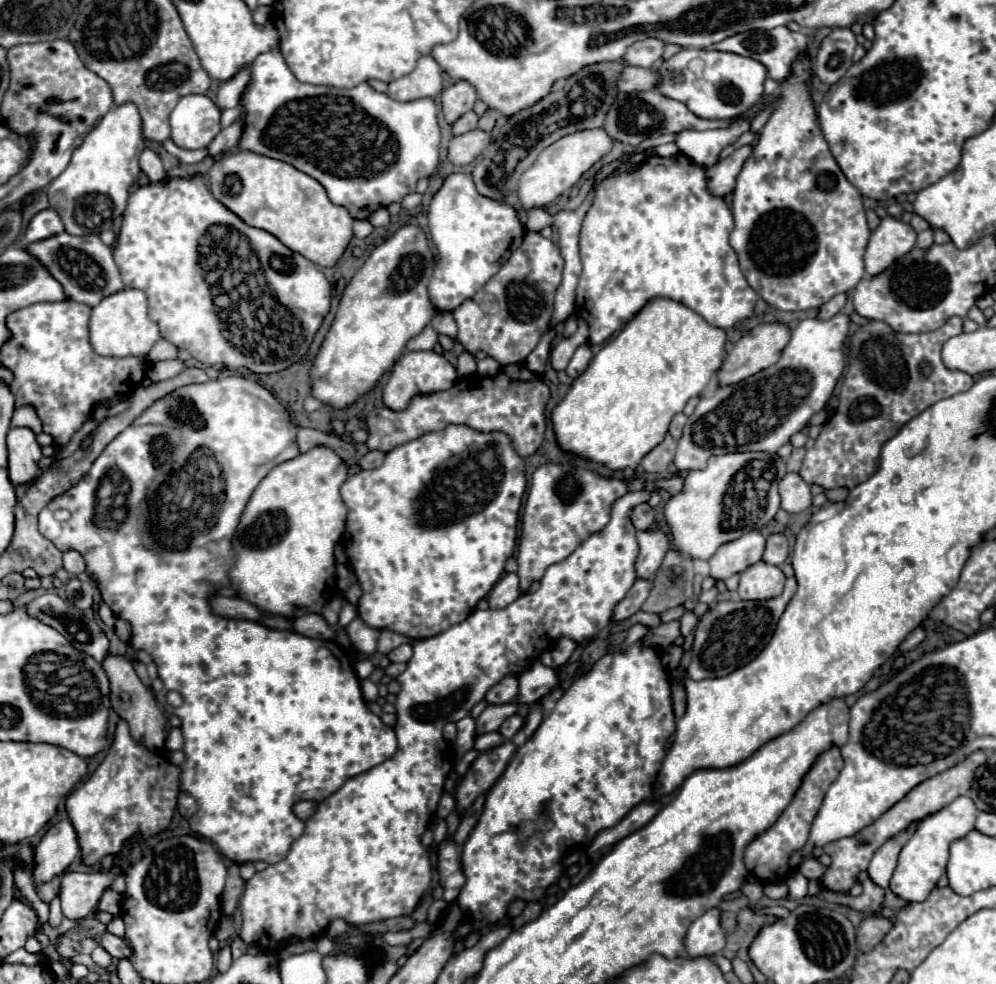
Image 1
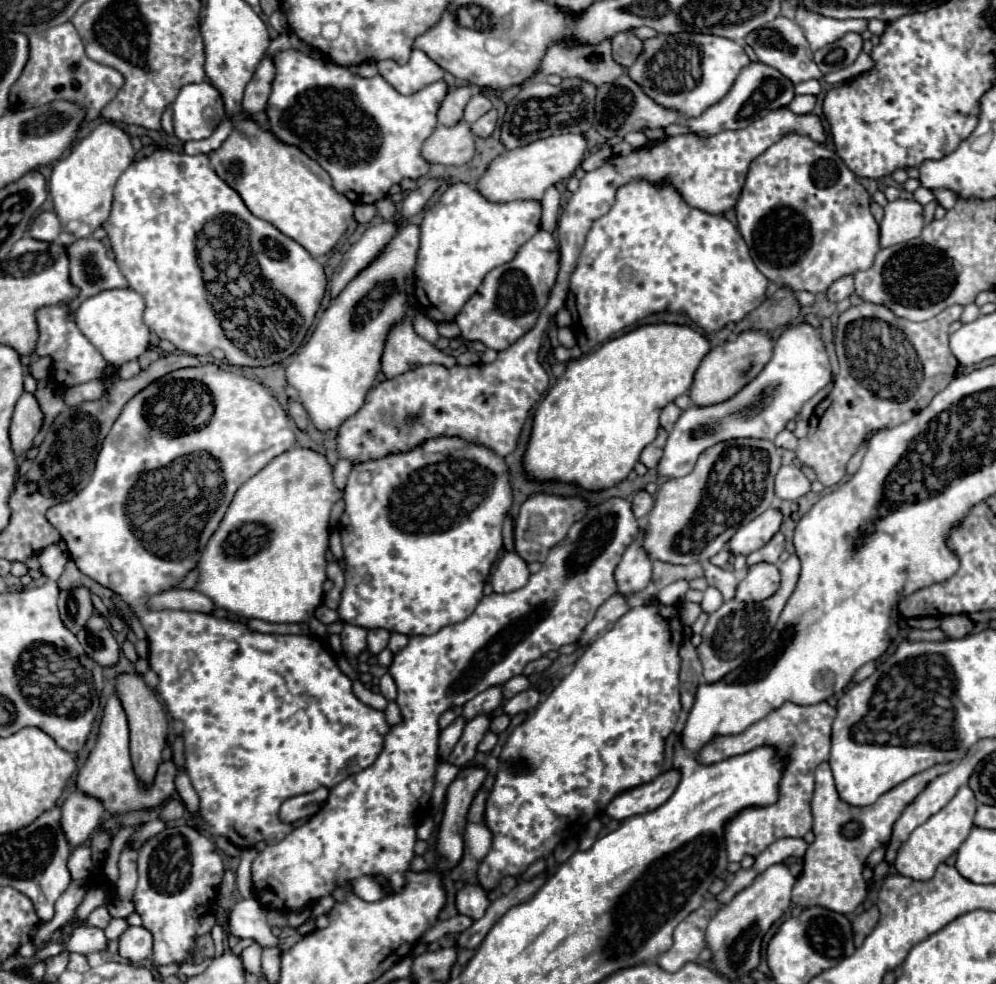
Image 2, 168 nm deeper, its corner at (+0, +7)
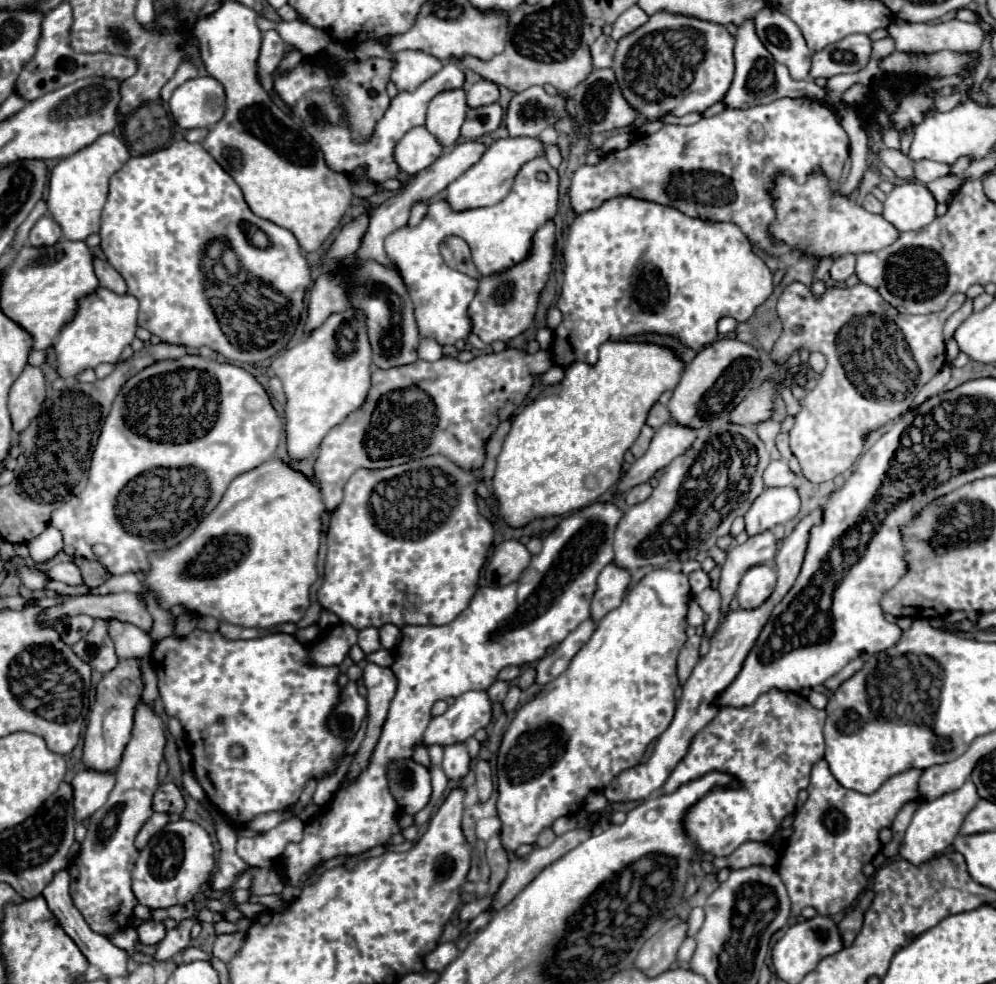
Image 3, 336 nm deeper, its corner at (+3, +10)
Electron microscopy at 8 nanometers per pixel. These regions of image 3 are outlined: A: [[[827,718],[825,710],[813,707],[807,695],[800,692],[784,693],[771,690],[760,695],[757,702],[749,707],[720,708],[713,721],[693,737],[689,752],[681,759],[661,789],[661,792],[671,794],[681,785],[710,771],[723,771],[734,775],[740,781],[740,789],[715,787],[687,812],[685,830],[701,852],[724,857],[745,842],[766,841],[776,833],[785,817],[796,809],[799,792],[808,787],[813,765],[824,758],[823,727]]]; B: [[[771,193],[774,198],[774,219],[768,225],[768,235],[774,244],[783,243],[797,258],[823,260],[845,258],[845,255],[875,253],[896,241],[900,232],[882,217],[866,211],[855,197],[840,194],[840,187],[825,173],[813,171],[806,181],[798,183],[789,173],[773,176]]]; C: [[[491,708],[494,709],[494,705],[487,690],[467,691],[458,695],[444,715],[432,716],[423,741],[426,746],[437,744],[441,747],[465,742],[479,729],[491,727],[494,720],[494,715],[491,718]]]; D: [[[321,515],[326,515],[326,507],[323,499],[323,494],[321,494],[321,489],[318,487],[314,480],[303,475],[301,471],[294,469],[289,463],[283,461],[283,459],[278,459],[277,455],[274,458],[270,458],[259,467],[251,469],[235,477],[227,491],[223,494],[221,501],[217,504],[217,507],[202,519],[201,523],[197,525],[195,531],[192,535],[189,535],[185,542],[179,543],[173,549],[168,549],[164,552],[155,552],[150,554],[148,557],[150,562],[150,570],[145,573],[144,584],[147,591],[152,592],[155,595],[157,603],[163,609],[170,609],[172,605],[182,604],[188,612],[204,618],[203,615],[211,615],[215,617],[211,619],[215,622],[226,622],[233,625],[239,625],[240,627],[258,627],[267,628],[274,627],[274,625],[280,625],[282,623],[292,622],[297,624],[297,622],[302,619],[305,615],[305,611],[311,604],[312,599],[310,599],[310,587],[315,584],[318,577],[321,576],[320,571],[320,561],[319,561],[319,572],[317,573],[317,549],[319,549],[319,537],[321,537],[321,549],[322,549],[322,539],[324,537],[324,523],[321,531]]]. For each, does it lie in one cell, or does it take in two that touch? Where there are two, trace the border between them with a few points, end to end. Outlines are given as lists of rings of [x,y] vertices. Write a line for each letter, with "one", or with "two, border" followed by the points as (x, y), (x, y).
A: one
B: one
C: one
D: one

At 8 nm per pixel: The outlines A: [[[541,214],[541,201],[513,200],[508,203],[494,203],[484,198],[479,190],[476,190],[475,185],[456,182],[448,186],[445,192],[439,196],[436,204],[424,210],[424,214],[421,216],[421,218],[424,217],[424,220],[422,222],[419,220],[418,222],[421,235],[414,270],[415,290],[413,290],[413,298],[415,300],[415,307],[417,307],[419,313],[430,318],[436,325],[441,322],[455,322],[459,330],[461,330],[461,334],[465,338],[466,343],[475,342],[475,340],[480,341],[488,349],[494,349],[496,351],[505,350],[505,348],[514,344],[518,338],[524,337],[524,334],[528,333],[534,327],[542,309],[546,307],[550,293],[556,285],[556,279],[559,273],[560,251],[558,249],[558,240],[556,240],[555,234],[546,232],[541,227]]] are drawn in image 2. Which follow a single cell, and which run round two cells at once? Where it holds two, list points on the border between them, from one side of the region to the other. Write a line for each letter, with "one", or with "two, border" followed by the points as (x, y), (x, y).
A: two, border (540, 226), (509, 262), (497, 265), (483, 278), (453, 321)

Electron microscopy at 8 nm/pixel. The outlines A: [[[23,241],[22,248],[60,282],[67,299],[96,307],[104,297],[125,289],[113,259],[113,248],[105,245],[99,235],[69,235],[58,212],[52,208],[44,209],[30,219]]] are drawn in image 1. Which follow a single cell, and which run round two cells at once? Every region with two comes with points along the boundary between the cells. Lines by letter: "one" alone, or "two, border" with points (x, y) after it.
A: two, border (64, 232), (44, 238), (24, 243)

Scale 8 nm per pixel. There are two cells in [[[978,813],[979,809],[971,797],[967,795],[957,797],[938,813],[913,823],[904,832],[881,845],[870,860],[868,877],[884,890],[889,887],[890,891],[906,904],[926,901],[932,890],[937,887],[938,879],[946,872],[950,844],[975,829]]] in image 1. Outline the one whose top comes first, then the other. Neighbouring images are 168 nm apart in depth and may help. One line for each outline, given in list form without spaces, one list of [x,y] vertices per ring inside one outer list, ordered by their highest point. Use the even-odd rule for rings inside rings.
[[[963,795],[957,797],[950,805],[944,806],[938,813],[917,822],[914,834],[898,854],[897,865],[889,881],[890,891],[903,899],[906,904],[926,901],[932,890],[937,887],[938,879],[946,872],[950,844],[975,829],[978,813],[979,809],[976,808],[972,798]]]
[[[913,823],[904,832],[896,835],[896,837],[892,837],[892,839],[886,841],[884,845],[881,845],[875,851],[867,872],[868,877],[878,887],[882,887],[884,890],[886,890],[886,887],[889,887],[890,878],[892,878],[894,868],[897,865],[898,854],[911,835],[914,834],[915,826],[917,826],[917,823]]]

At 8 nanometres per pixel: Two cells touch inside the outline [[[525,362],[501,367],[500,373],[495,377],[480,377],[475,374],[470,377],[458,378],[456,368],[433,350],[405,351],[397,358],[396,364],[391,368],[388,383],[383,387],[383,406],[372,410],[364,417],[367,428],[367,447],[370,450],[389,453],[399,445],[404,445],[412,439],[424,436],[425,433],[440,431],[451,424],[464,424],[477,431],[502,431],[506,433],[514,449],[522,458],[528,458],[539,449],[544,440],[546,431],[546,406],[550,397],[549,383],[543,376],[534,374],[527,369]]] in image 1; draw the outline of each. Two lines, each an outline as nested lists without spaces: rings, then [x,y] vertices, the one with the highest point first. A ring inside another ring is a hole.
[[[433,350],[429,351],[405,351],[397,358],[396,364],[390,370],[388,383],[383,387],[383,406],[394,412],[405,410],[413,397],[441,393],[450,389],[459,379],[456,368]]]
[[[525,362],[506,365],[495,377],[475,374],[459,378],[454,386],[441,393],[413,397],[410,405],[399,412],[385,406],[372,410],[364,417],[366,423],[363,422],[368,431],[367,447],[388,454],[425,433],[440,431],[451,424],[464,424],[477,431],[506,433],[521,457],[528,458],[544,440],[550,390],[544,377],[534,374],[526,366]]]

